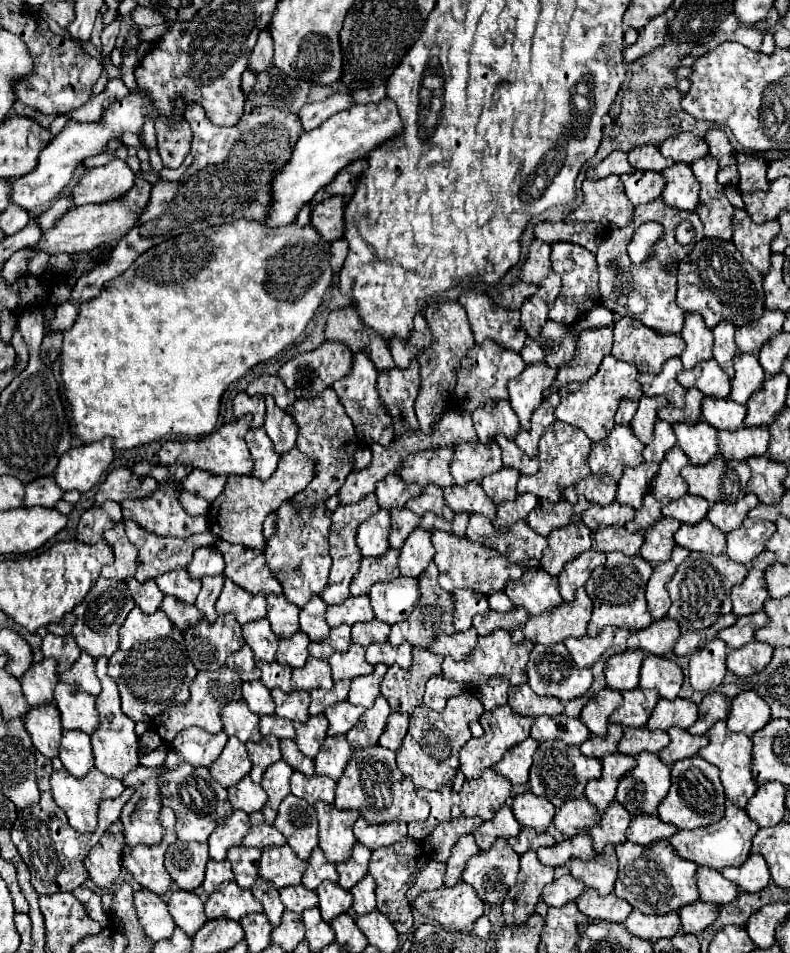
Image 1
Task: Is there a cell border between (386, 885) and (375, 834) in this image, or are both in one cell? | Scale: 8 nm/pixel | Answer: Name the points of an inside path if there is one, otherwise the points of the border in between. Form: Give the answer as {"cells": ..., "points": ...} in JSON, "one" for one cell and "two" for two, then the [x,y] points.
{"cells":"two","points":[[372,852],[376,851],[377,849],[390,847],[391,845],[393,845],[393,843],[396,843],[397,841],[400,841],[403,837],[408,836]]}

